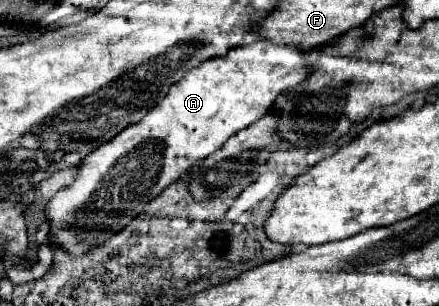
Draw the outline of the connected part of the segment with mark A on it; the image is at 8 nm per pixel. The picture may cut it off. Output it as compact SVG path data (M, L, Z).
M255 41L251 45L233 47L227 55L213 57L201 63L197 69L187 71L185 77L171 85L167 95L159 99L139 123L129 125L111 141L85 155L85 161L77 167L75 181L63 187L53 199L45 203L45 219L49 223L51 235L49 243L55 243L73 257L79 257L89 253L93 245L99 245L105 239L105 233L117 233L127 227L129 221L141 213L141 207L153 201L165 187L175 183L197 161L209 157L231 135L267 115L281 91L299 85L307 77L303 59L305 53L299 49L275 45L273 41Z

